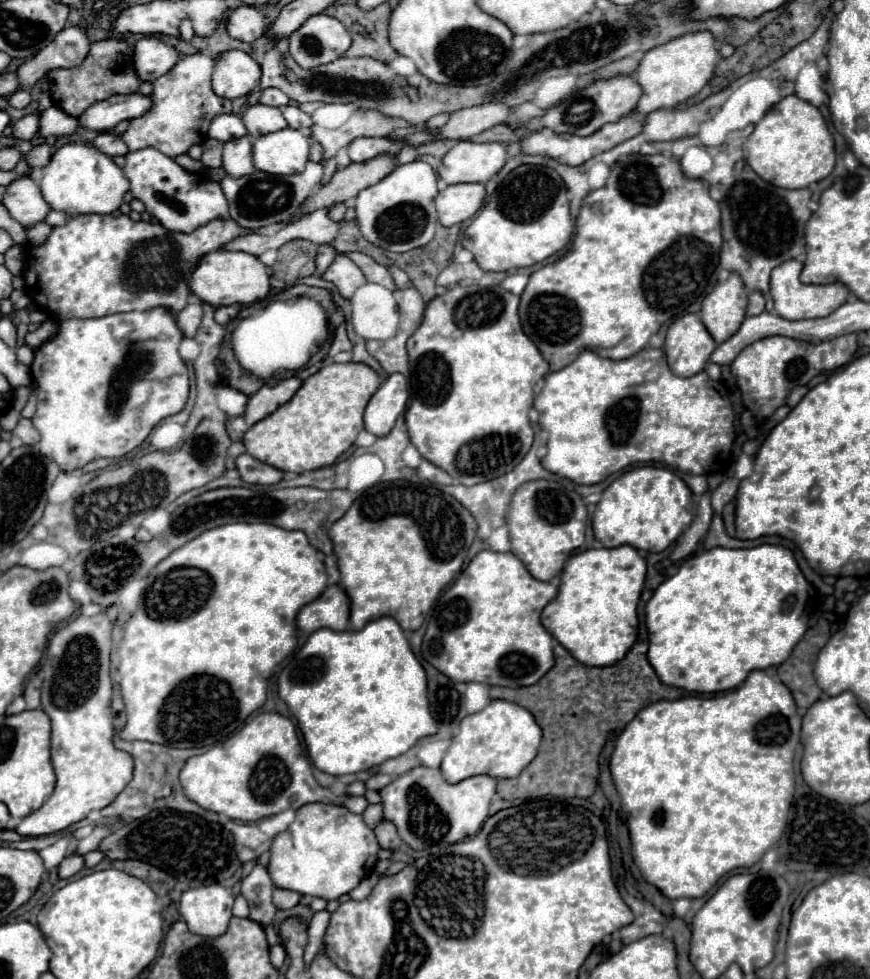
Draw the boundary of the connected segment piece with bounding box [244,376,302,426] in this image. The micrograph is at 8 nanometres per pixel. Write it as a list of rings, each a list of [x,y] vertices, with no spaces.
[[[292,376],[292,378],[286,378],[278,384],[274,384],[274,386],[262,386],[256,394],[252,394],[248,398],[248,406],[244,410],[246,424],[254,426],[256,422],[260,422],[268,414],[272,414],[278,406],[286,404],[296,394],[300,384],[302,384],[302,380]]]

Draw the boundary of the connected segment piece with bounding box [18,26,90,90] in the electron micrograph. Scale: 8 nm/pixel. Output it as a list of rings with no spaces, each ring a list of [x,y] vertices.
[[[84,26],[64,28],[46,48],[42,48],[36,56],[26,60],[18,68],[20,88],[30,90],[50,70],[80,66],[88,50],[90,50],[90,38]]]

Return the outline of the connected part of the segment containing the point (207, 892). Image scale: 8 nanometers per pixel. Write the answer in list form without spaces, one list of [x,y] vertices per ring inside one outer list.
[[[220,884],[190,888],[180,898],[180,914],[190,932],[200,936],[222,936],[232,918],[234,896]]]

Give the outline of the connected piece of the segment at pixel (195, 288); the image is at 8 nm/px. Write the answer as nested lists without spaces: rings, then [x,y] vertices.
[[[214,250],[198,260],[198,266],[192,270],[188,280],[188,290],[210,306],[230,306],[236,302],[252,304],[266,298],[270,290],[270,270],[264,268],[256,256],[248,256],[246,252]]]

